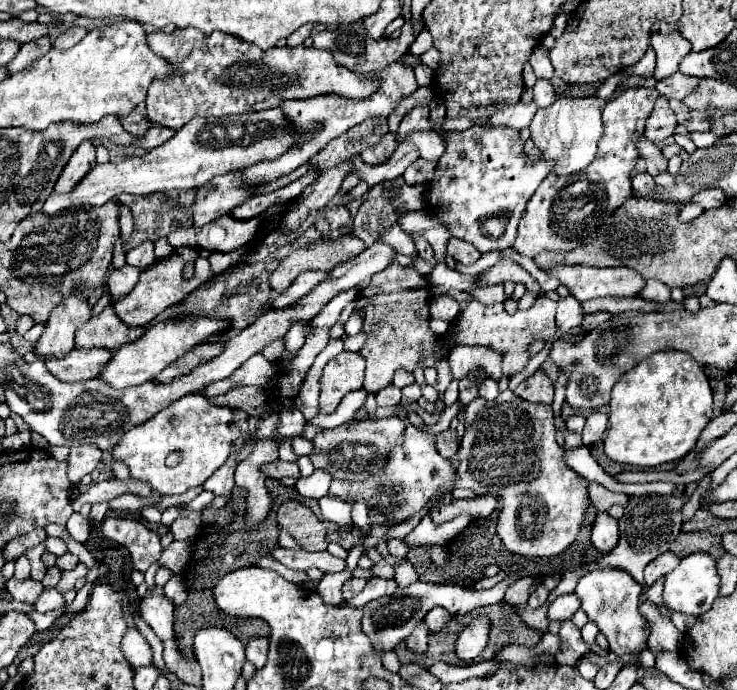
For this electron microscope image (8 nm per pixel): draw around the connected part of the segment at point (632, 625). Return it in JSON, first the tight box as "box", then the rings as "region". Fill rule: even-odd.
{"box":[574,569,648,655],"region":[[[594,569],[586,573],[574,589],[574,593],[582,599],[582,609],[586,611],[588,619],[600,627],[600,631],[608,639],[610,651],[616,655],[638,653],[646,649],[648,621],[638,611],[640,591],[642,591],[642,585],[636,583],[630,575],[626,575],[626,571],[618,571],[618,569],[604,569],[604,571]]]}

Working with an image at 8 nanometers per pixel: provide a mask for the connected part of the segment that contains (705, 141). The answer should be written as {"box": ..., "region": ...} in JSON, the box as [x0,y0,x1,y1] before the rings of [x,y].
{"box":[688,133,718,149],"region":[[[690,133],[688,135],[694,143],[696,143],[696,147],[700,147],[700,149],[706,149],[706,147],[710,147],[710,145],[714,145],[716,141],[718,141],[718,137],[714,135],[714,133]]]}

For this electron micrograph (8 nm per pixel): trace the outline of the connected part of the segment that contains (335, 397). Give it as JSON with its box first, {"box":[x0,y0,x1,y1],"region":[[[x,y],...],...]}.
{"box":[319,353,364,414],"region":[[[340,353],[324,367],[319,379],[320,412],[332,414],[340,405],[342,397],[350,391],[362,389],[364,383],[364,359],[360,353]]]}

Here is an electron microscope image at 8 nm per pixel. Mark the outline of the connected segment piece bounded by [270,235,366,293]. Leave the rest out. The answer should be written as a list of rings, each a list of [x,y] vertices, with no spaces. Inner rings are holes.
[[[342,235],[338,239],[326,239],[310,245],[308,249],[296,249],[290,257],[282,259],[274,275],[270,277],[272,289],[282,293],[286,291],[294,279],[304,271],[330,271],[338,263],[344,263],[366,249],[362,241],[354,235]]]

